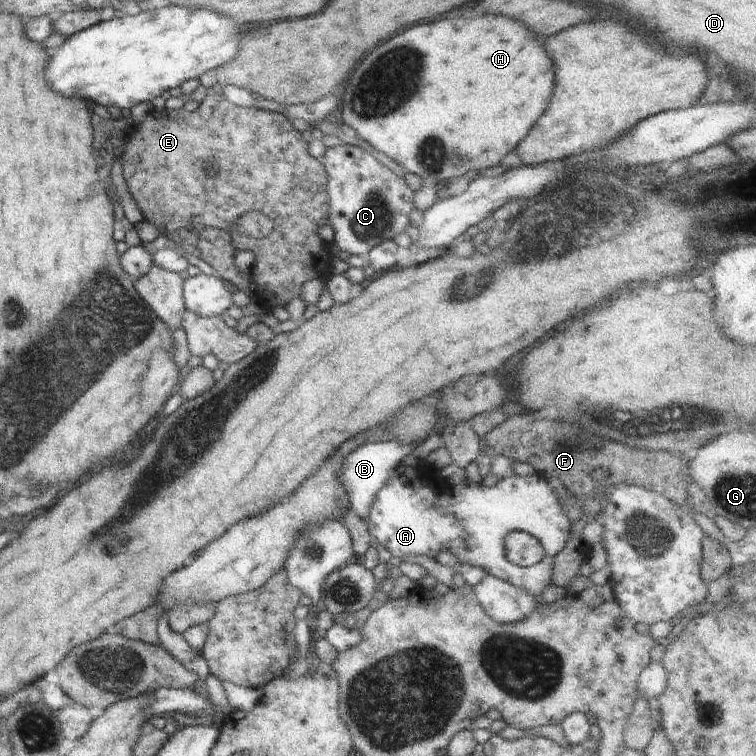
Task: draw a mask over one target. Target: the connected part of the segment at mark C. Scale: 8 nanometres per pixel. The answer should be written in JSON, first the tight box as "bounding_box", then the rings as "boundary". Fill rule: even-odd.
{"bounding_box":[321,143,415,259],"boundary":[[[346,143],[327,148],[321,161],[327,174],[328,224],[335,234],[333,247],[366,259],[374,246],[407,233],[409,214],[415,206],[414,192],[404,176],[398,176],[363,147]]]}

